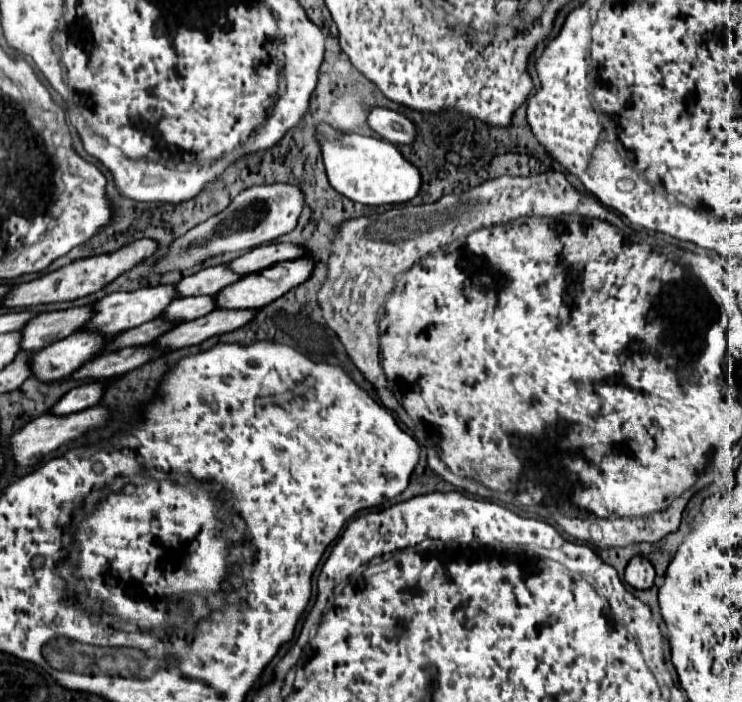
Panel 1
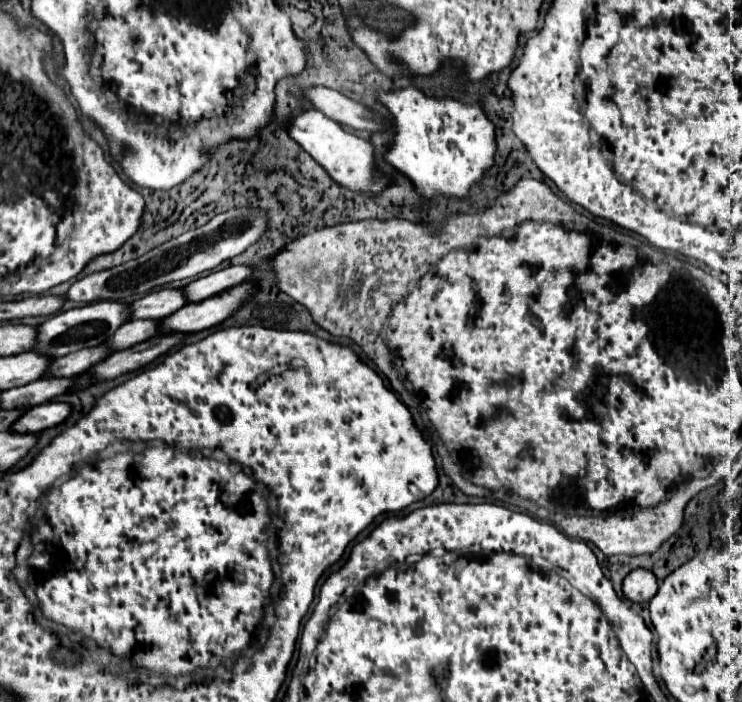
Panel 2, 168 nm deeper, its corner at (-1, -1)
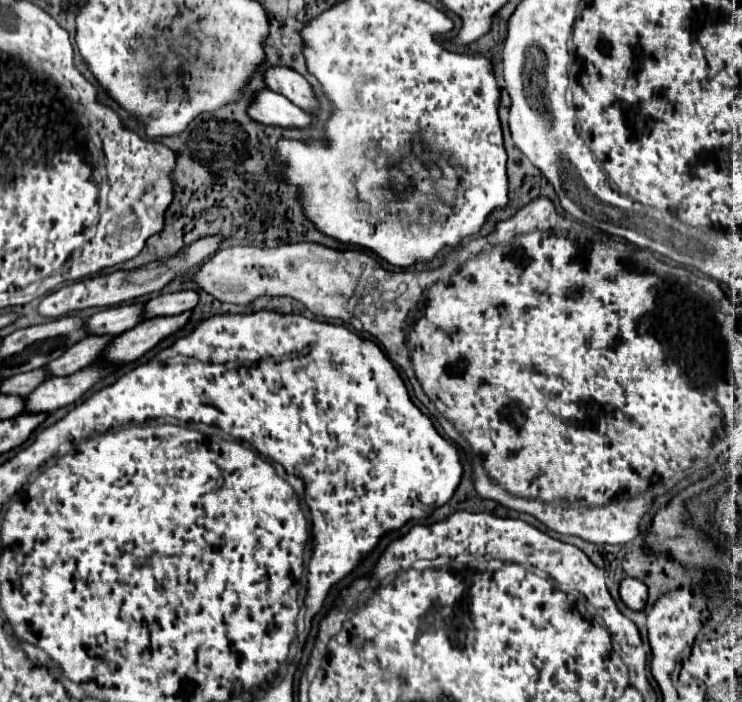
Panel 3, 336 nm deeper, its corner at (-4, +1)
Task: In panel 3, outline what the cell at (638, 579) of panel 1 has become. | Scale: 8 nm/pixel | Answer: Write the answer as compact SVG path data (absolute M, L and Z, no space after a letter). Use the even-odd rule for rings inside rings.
M627 577L621 581L621 599L627 607L639 611L645 607L647 603L647 585L641 581L641 579L635 579L635 577Z

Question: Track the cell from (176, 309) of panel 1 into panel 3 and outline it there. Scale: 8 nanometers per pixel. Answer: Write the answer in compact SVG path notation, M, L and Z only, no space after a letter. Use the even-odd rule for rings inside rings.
M91 335L85 337L83 341L75 343L71 349L67 349L67 353L63 353L63 357L59 357L59 361L51 361L51 365L47 365L51 375L71 375L79 369L83 369L85 365L95 363L101 353L107 349L107 345L111 345L113 335Z

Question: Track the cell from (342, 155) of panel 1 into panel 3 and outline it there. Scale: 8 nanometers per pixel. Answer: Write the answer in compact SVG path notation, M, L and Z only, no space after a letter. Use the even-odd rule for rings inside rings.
M271 89L257 93L253 105L247 109L251 117L263 125L273 127L293 127L293 129L311 129L315 125L315 115L303 111L291 103L285 95Z

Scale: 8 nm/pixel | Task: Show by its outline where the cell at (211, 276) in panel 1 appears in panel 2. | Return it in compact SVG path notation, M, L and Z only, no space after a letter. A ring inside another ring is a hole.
M160 289L144 295L142 299L136 299L130 303L130 321L134 319L164 319L166 315L172 315L180 307L184 307L188 301L180 293L180 289Z

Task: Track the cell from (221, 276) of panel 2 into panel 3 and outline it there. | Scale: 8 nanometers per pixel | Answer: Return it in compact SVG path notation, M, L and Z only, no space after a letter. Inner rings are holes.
M181 289L175 293L163 293L145 305L145 319L191 311L197 303L199 303L197 289Z

